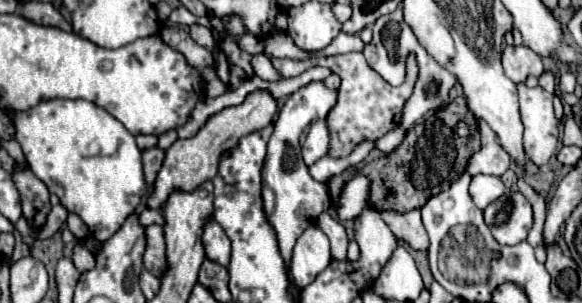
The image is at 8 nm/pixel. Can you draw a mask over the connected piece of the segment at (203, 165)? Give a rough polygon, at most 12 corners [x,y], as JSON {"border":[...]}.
{"border":[[254,91],[168,151],[146,205],[192,193],[226,149],[272,123],[276,101]]}

